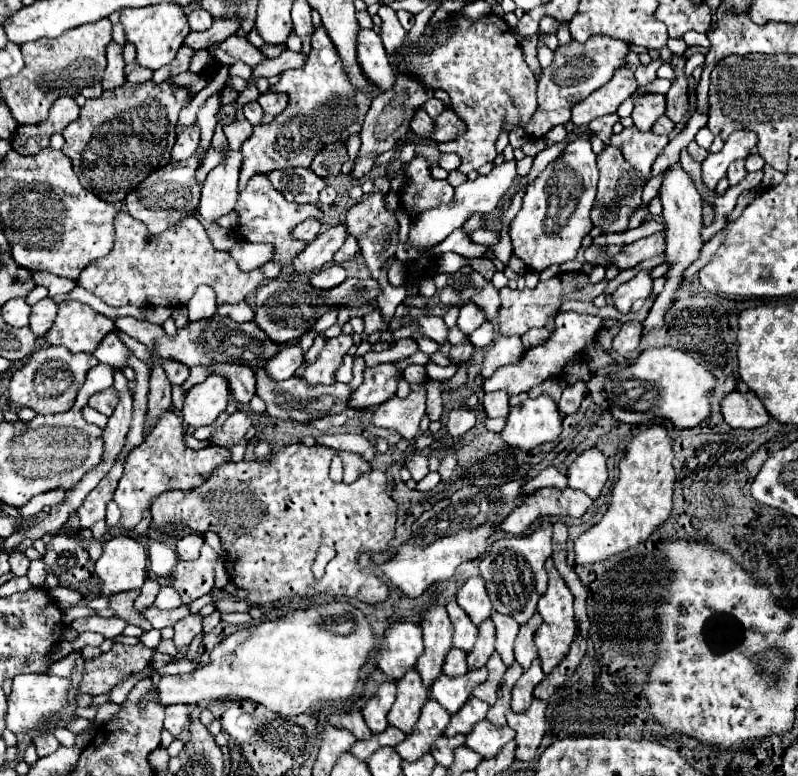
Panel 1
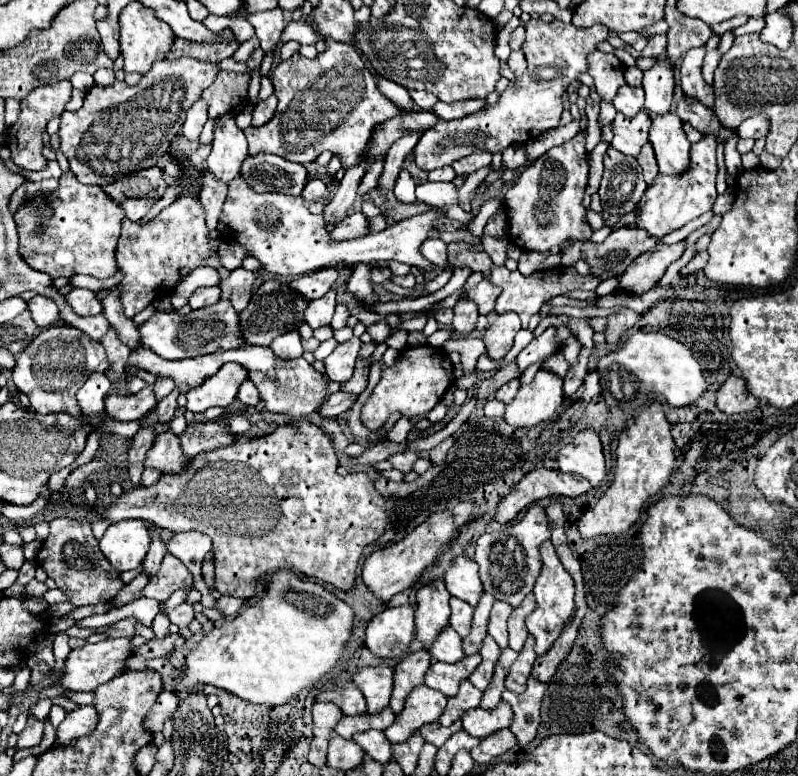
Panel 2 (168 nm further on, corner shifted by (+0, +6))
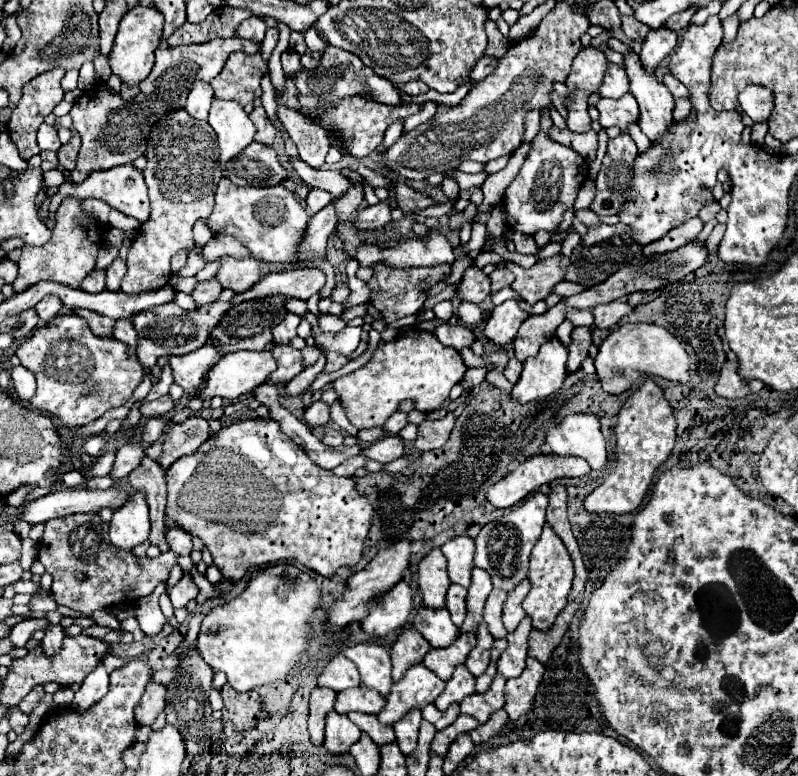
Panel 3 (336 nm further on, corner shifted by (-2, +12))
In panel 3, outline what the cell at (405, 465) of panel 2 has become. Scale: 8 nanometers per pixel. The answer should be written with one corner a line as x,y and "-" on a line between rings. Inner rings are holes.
382,436
378,442
368,444
362,448
362,456
378,462
392,462
396,458
402,458
404,444
398,436

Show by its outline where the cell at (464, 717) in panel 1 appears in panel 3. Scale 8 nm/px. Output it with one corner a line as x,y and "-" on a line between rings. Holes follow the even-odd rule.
460,664
460,666
454,670
452,678
446,682
444,692
436,698
434,706
436,706
438,710
444,710
444,708
448,708
450,704
460,702
464,696
470,696
470,694
474,692
474,682
476,682
476,678

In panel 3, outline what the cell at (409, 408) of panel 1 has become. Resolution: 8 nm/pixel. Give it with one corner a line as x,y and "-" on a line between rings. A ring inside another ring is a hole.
406,330
400,332
392,342
380,344
362,368
334,380
332,386
348,420
358,430
364,430
382,426
404,400
414,402
414,408
420,412
440,408
448,400
452,386
464,378
464,372
466,364
456,348
440,344
432,332

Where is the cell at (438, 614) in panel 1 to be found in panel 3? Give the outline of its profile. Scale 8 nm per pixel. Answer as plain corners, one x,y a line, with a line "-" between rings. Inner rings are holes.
440,548
430,550
418,564
418,586
422,590
424,606
444,608
444,596
450,586
446,572
446,558

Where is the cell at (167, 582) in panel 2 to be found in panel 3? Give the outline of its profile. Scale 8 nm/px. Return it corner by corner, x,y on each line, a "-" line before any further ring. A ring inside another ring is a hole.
96,512
70,514
46,522
38,560
44,564
46,572
54,576
52,596
60,606
90,616
96,610
122,604
124,598
128,602
144,598
152,594
160,582
168,580
170,568
176,564
176,554
172,550
162,552
156,558
136,558
132,552
114,548
110,544
108,528
110,526
-
78,570
86,574
84,582
76,578

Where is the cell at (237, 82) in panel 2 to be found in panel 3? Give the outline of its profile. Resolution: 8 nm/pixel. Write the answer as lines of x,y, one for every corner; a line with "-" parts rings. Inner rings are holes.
262,50
256,54
232,52
224,64
224,70
210,82
214,96
220,100
238,100
242,106
262,96
260,80
268,72
268,64
262,58

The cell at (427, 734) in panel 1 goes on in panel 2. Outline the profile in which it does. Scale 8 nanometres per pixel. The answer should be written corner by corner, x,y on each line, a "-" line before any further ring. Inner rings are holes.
420,686
412,690
402,714
396,716
394,726
390,726
390,730
384,730
386,738
392,744
406,742
424,724
436,722
446,710
446,704
448,704
448,698
428,686

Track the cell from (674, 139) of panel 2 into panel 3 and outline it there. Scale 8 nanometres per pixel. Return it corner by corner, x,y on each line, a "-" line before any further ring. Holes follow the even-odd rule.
636,52
624,54
624,70
630,80
630,92
640,106
638,126
650,140
658,140
674,120
674,98
670,90
656,78
656,74
644,70

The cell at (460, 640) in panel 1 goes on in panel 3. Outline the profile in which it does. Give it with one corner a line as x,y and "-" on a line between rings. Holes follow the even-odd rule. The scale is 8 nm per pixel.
450,584
446,592
446,608
452,616
452,622
460,628
466,616
466,588
460,584

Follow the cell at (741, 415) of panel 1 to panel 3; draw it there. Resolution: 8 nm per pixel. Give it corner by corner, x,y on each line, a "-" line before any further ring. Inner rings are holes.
730,360
724,362
724,366
720,370
720,378
718,378
716,386
714,386
716,394
724,396
724,398
740,398
740,396
758,392
762,388
764,388
764,384
760,380
744,380
744,378
740,378
740,374
736,370
736,362
730,362

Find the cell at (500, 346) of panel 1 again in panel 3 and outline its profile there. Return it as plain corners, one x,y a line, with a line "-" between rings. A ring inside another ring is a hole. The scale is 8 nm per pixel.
506,300
504,304
496,306
486,322
484,334
498,346
508,346
520,328
520,324
528,318
526,312
520,310
516,300

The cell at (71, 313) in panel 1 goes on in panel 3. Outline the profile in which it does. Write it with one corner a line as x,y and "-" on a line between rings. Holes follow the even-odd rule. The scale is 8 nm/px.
92,270
84,282
82,282
82,288
86,292
102,292
106,288
106,272
104,270

